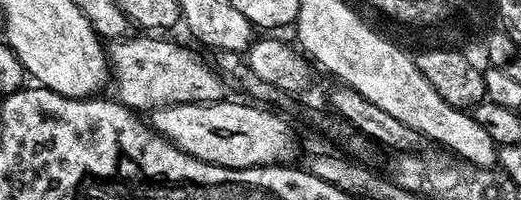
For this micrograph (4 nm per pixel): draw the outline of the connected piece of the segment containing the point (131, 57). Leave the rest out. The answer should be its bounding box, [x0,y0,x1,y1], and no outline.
[109,34,229,110]

